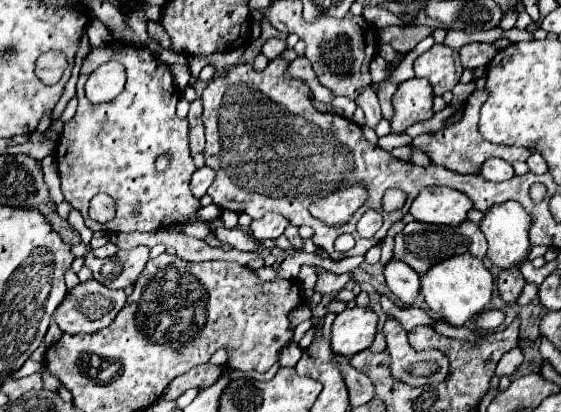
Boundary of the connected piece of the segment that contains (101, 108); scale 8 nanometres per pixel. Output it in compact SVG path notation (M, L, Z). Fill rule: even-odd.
M129 45L124 50L95 48L83 60L77 98L77 114L59 136L55 160L63 196L83 214L85 224L93 232L105 230L119 234L133 230L153 232L177 222L183 224L195 220L199 200L191 194L189 180L197 166L189 154L189 124L175 114L179 92L169 66L159 62L147 48ZM111 60L119 60L127 68L125 90L111 102L92 104L85 96L87 76L97 66ZM163 152L173 154L173 166L159 174L153 168L153 162ZM97 192L109 194L117 204L117 212L111 222L99 224L89 218L89 202Z

